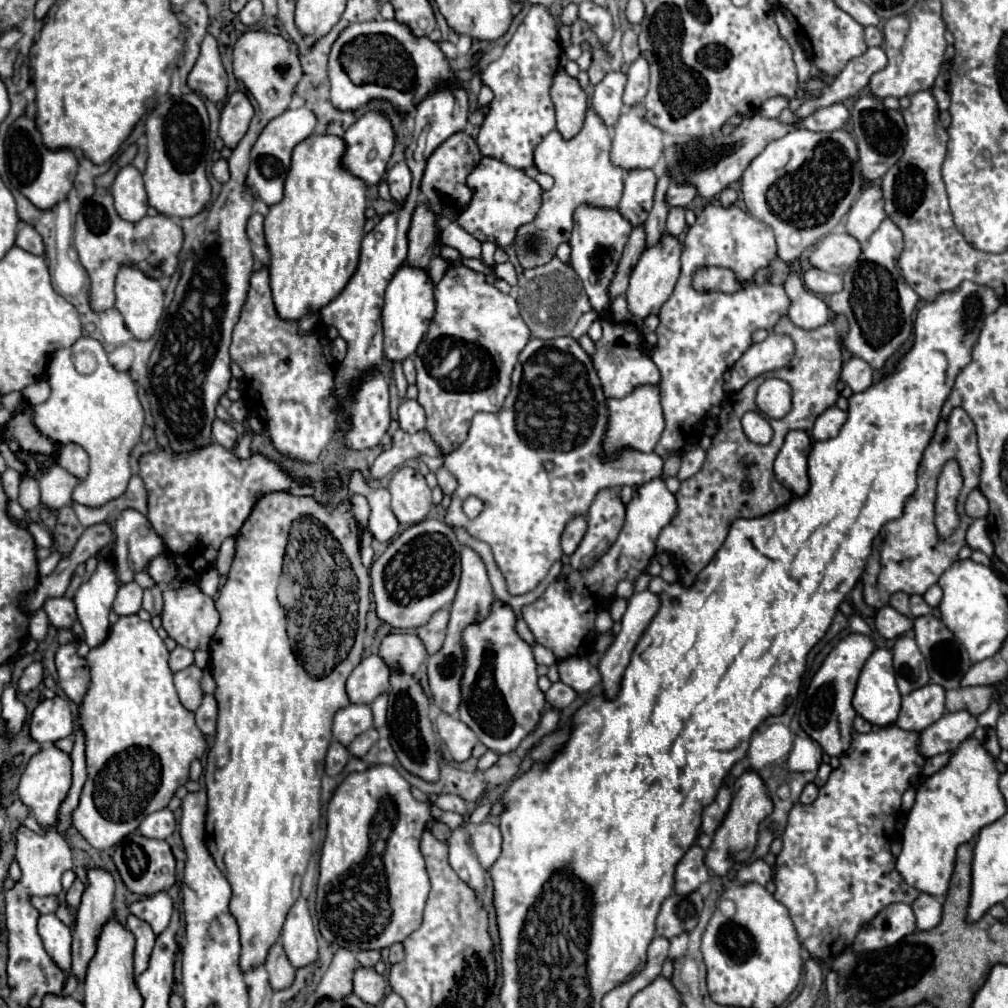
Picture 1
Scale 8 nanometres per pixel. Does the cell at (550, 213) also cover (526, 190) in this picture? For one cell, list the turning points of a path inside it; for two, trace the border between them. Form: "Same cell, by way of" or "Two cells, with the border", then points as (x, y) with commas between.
Two cells, with the border (513, 245), (519, 228), (535, 220), (542, 204), (544, 191)

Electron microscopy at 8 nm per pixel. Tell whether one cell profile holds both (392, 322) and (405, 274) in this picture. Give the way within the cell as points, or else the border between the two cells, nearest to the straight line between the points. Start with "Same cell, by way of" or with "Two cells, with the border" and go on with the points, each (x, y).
Same cell, by way of (396, 288)

